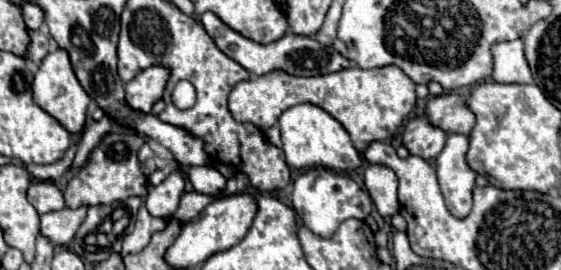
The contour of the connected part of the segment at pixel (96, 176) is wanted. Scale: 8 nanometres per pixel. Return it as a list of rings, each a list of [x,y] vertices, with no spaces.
[[[108,132],[100,144],[92,150],[88,164],[78,170],[78,174],[68,182],[68,188],[64,192],[66,206],[78,208],[78,206],[96,206],[96,204],[110,204],[116,200],[126,200],[130,196],[146,196],[146,184],[148,178],[142,172],[138,150],[144,144],[144,138],[138,134],[116,134]]]

